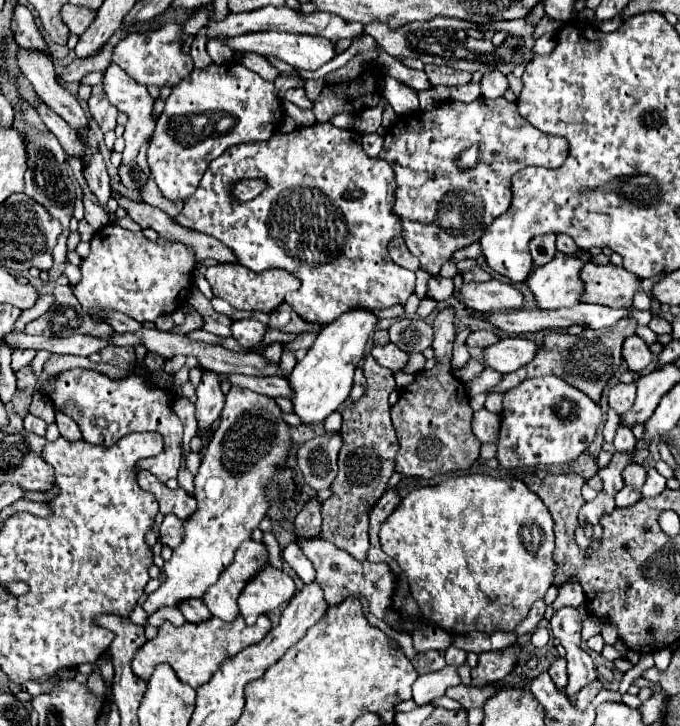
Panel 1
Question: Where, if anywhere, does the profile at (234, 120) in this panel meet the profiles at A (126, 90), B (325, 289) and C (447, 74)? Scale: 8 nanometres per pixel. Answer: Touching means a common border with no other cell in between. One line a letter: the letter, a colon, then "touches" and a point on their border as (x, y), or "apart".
A: touches (153, 131)
B: touches (223, 153)
C: apart

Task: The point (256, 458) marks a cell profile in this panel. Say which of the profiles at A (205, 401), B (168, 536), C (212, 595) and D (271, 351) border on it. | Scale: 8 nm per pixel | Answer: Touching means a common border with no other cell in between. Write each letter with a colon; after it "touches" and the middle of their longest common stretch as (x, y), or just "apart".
A: touches (223, 407)
B: touches (181, 535)
C: touches (226, 567)
D: apart

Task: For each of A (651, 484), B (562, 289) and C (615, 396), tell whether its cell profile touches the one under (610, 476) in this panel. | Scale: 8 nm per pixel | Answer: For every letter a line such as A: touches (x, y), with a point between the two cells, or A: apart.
A: apart
B: apart
C: apart

